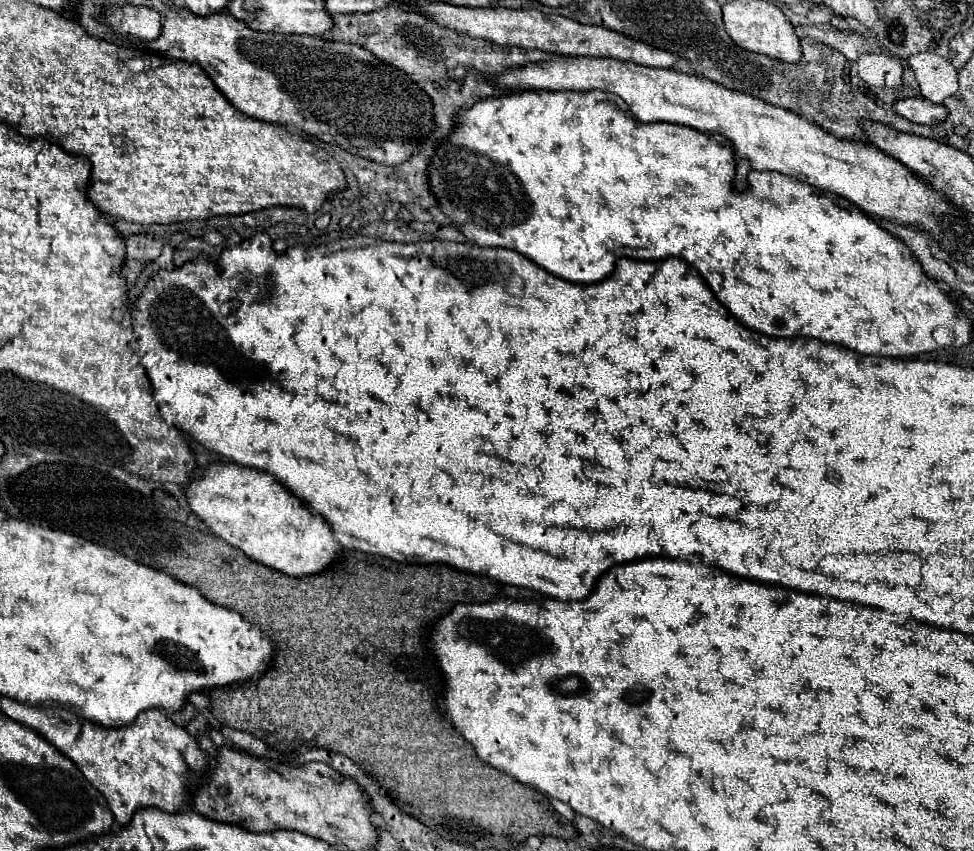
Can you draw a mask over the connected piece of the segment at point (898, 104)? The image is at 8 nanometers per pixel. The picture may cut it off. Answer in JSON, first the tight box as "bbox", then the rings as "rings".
{"bbox":[892,96,946,126],"rings":[[[922,96],[916,98],[900,98],[894,102],[892,110],[914,122],[914,124],[924,124],[924,126],[936,126],[946,118],[946,108],[942,104],[932,104],[928,100],[924,100]]]}

